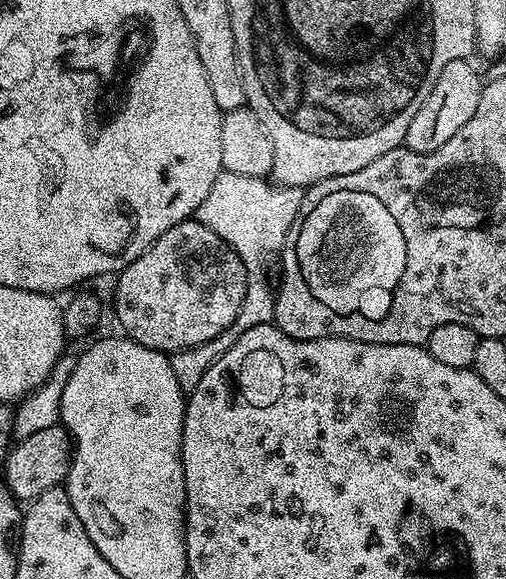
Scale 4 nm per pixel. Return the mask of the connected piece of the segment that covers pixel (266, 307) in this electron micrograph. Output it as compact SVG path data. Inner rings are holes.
M221 169L214 184L210 184L210 192L206 192L206 200L202 200L202 204L195 212L195 221L206 224L210 232L214 232L227 246L234 248L234 252L238 252L248 273L250 285L246 290L246 300L242 302L242 308L234 324L230 324L230 328L226 328L226 332L222 332L214 340L192 347L190 351L192 363L188 366L188 378L186 374L189 387L196 386L205 372L222 355L230 352L230 348L234 348L242 332L255 326L263 326L264 323L260 318L266 324L273 321L276 313L276 296L273 283L272 286L268 283L268 265L275 258L277 261L278 255L289 241L300 217L304 195L305 191L298 186L282 186L262 178L238 176L238 172L225 169Z

